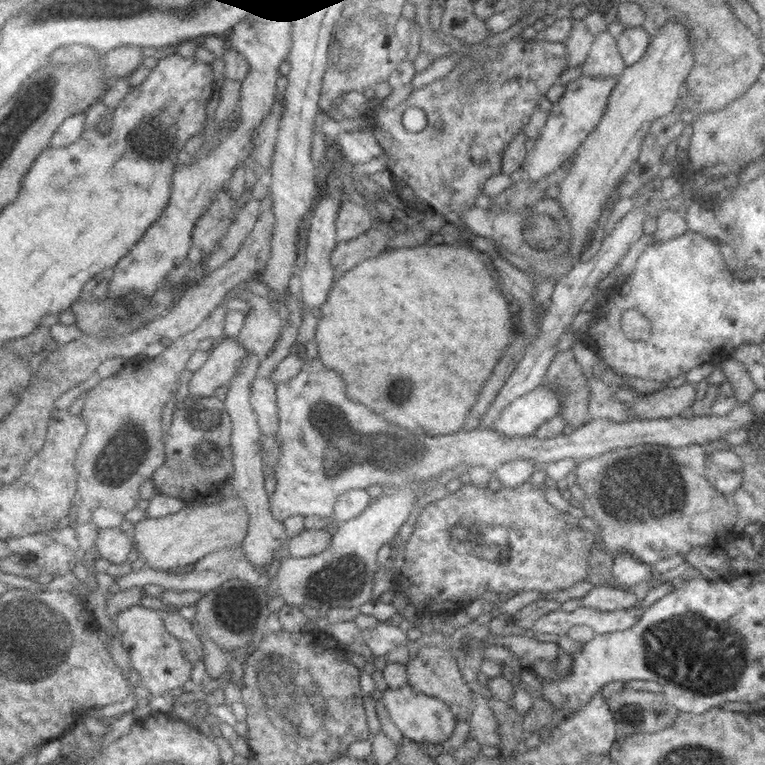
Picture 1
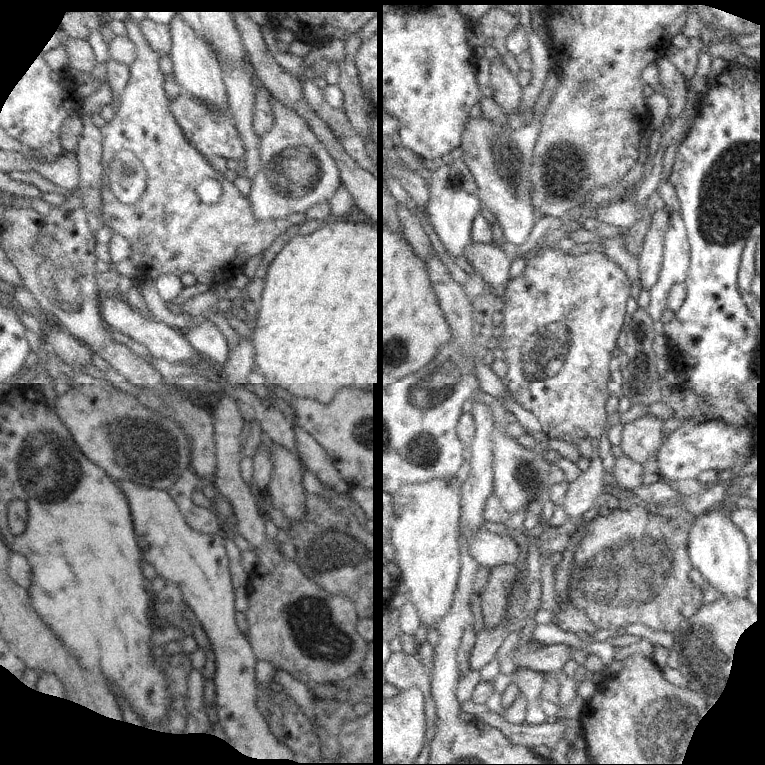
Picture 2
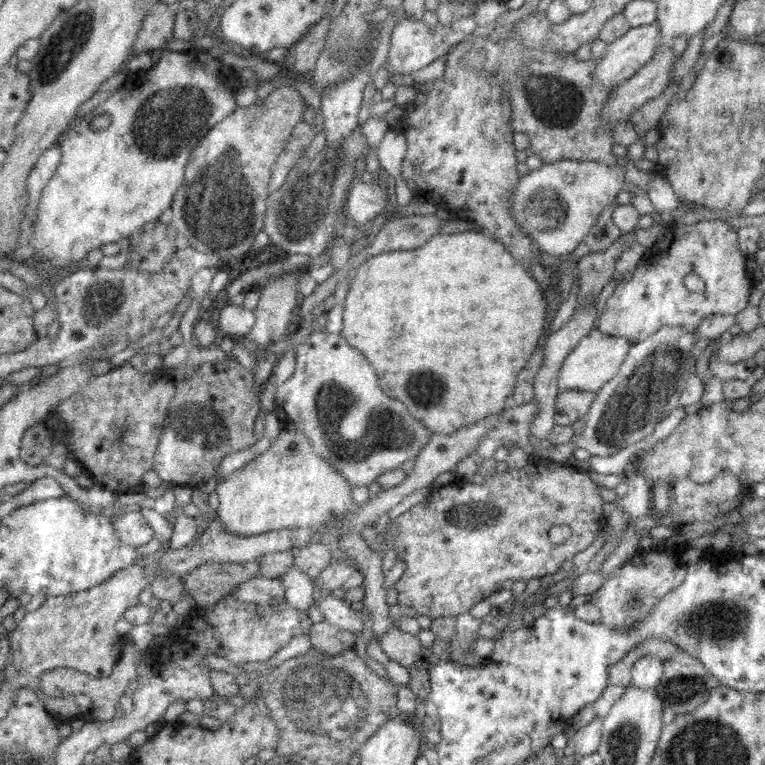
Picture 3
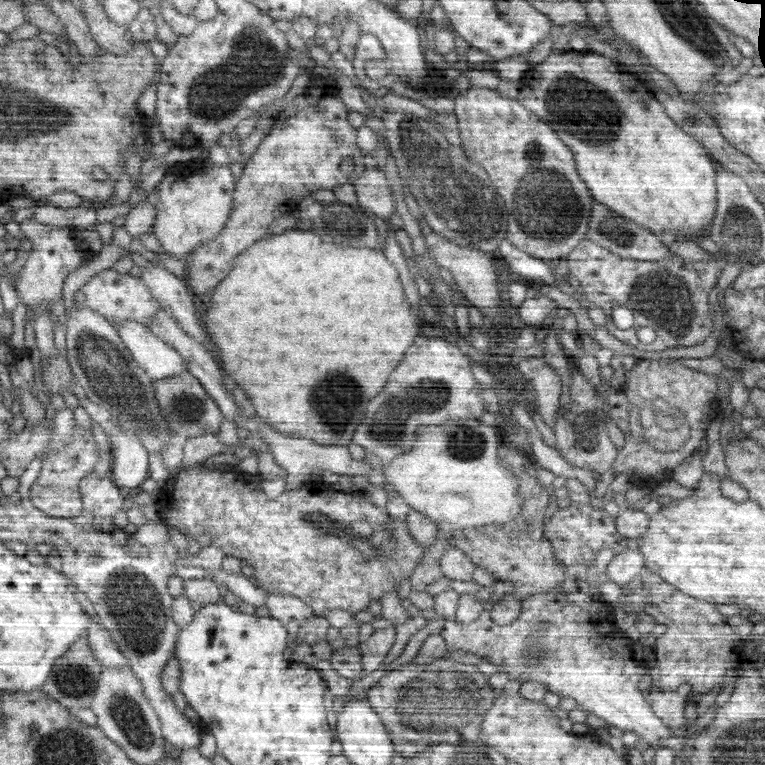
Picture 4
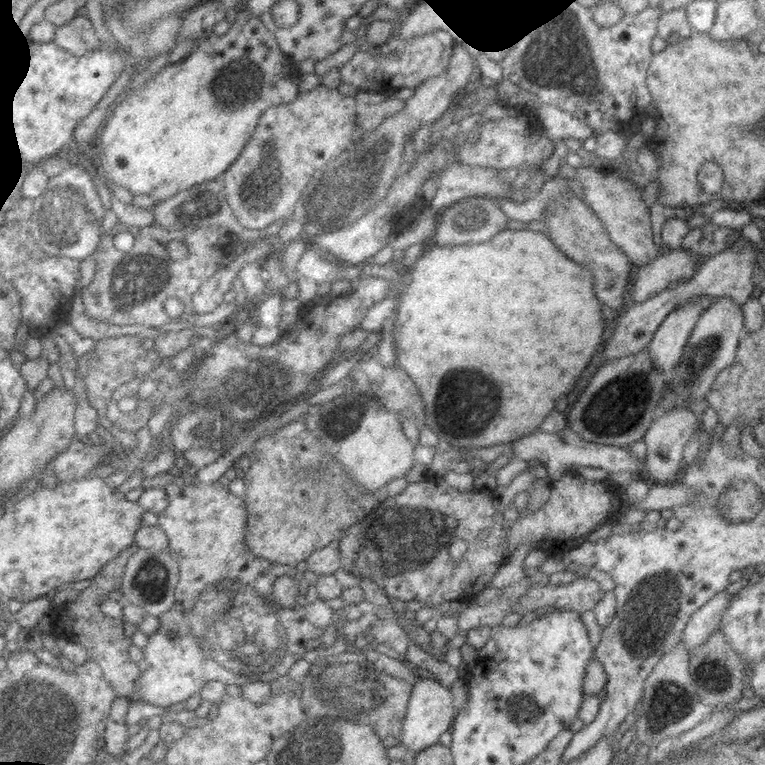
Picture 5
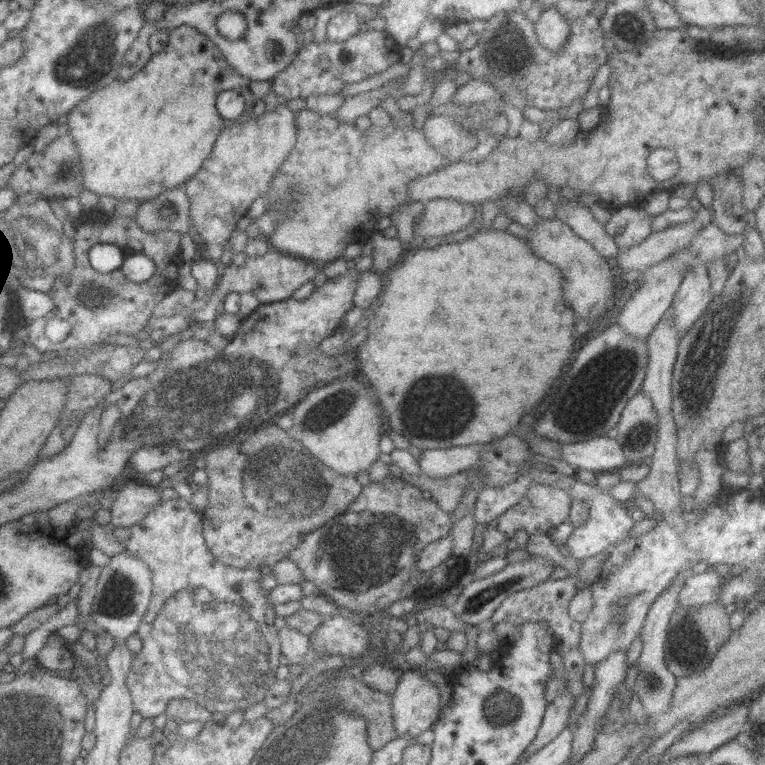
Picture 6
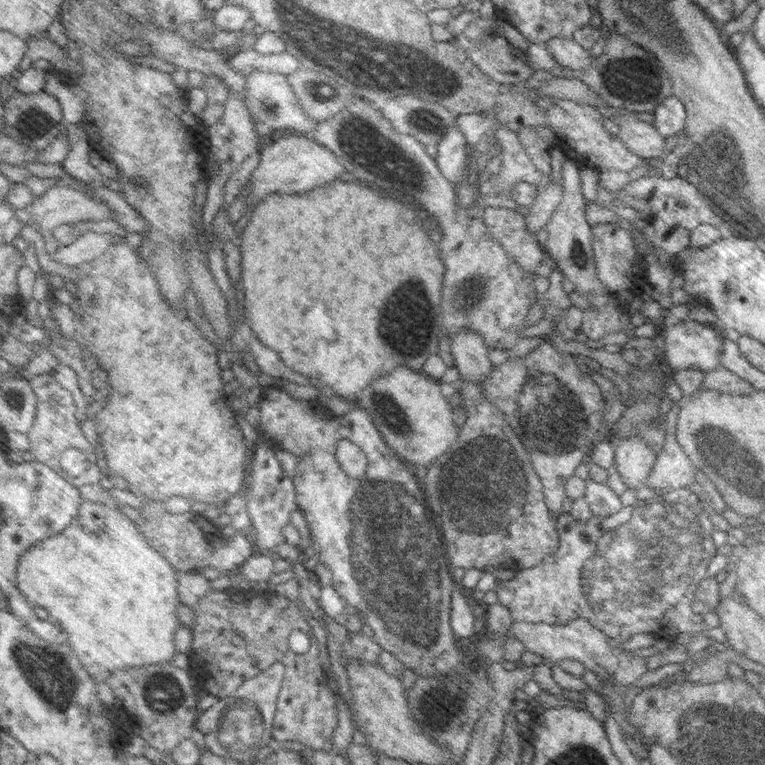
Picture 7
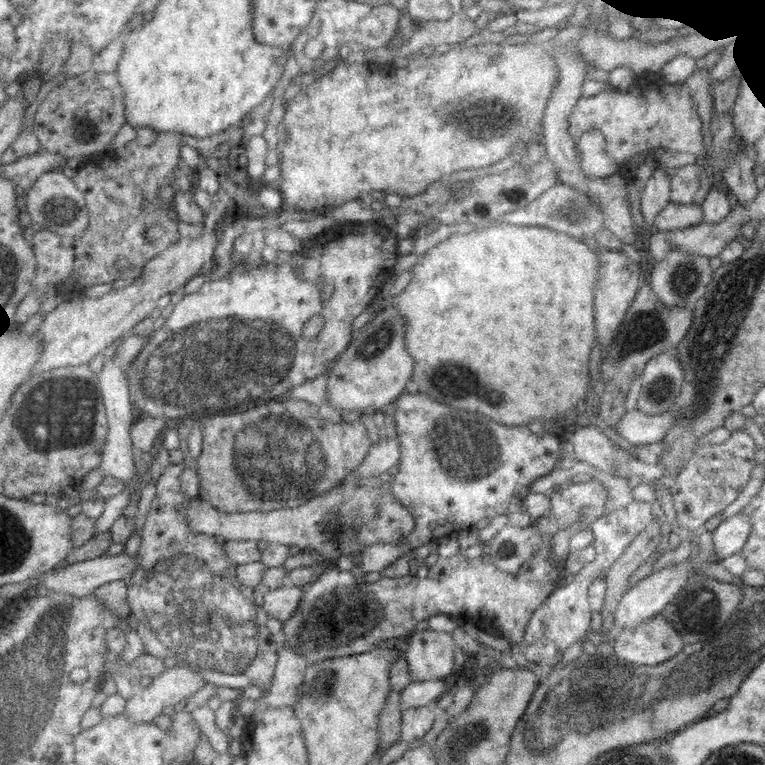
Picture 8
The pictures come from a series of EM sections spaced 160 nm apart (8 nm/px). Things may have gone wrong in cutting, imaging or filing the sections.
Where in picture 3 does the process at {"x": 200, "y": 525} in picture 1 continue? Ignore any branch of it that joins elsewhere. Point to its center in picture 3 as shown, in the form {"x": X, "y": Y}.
{"x": 289, "y": 487}

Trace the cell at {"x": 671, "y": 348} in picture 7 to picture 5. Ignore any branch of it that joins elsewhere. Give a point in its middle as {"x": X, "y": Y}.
{"x": 429, "y": 712}

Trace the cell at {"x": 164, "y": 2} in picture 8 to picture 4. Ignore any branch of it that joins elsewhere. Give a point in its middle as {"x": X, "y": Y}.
{"x": 628, "y": 151}

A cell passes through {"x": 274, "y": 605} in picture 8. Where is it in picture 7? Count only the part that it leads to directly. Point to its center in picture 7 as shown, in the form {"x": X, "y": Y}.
{"x": 634, "y": 460}

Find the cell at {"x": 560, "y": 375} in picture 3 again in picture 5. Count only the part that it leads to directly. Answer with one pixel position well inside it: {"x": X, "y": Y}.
{"x": 667, "y": 347}

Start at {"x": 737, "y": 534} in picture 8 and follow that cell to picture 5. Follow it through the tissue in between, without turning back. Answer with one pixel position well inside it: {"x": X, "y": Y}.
{"x": 707, "y": 618}

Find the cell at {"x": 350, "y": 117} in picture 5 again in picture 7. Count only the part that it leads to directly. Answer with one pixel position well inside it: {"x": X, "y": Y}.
{"x": 191, "y": 542}

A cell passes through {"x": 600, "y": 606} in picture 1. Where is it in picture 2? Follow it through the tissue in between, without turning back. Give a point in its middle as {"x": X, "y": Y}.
{"x": 651, "y": 257}

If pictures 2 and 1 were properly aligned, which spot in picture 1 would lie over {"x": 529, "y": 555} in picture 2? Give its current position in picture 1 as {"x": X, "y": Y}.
{"x": 269, "y": 606}

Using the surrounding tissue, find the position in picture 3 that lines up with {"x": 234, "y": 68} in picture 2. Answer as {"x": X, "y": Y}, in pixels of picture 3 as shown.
{"x": 613, "y": 111}

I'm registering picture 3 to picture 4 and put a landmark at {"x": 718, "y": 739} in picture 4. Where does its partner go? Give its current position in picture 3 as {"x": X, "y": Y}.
{"x": 46, "y": 739}

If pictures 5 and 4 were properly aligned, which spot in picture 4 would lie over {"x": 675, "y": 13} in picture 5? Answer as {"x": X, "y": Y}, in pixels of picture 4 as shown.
{"x": 141, "y": 7}

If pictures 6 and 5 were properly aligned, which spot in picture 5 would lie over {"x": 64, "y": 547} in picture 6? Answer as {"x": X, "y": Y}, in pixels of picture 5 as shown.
{"x": 92, "y": 526}

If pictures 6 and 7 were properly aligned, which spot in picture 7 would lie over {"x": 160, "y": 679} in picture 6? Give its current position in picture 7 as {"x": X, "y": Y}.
{"x": 676, "y": 609}

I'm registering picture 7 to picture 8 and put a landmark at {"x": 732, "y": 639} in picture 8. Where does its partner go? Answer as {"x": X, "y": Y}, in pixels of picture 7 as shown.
{"x": 656, "y": 34}

